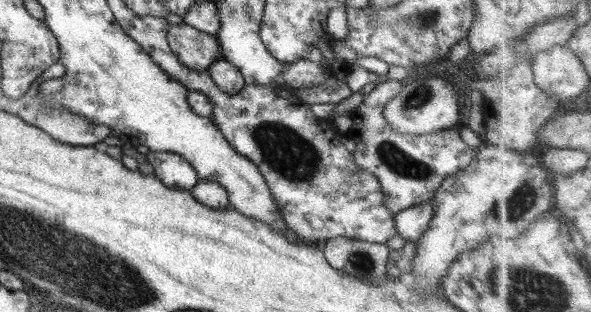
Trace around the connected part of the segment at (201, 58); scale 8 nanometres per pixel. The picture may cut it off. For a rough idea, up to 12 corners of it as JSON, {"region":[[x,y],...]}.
{"region":[[171,24],[168,44],[201,71],[222,57],[216,34]]}

